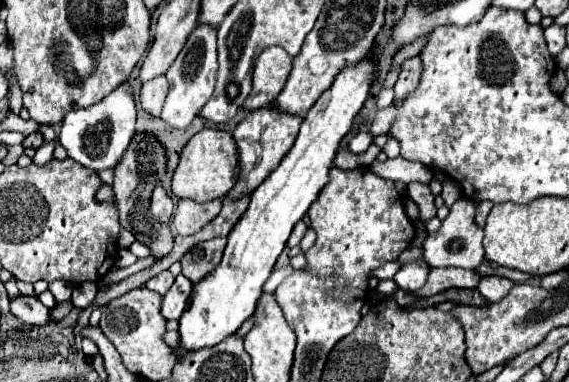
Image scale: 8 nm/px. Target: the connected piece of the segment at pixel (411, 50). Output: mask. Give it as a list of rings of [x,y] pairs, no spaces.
[[[429,34],[420,39],[416,39],[416,41],[410,45],[402,47],[394,56],[392,60],[392,67],[397,68],[401,66],[406,59],[419,55],[422,47],[424,47],[424,45],[428,42],[428,36]]]

